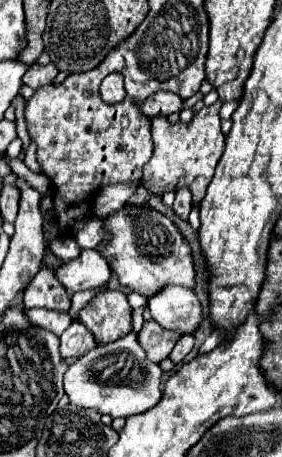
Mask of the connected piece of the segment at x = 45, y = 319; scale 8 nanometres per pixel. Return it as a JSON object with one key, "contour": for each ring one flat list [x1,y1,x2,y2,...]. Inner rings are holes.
{"contour":[[24,310,24,316,28,318,28,322,32,322,38,328,50,330,56,336,60,336,68,326,70,326,70,316,62,314,62,312,54,312,54,310]]}

